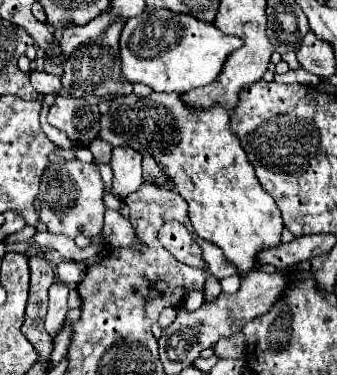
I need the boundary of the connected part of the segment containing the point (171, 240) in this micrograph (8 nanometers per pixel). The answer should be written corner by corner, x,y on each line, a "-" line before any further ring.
175,220
165,222
165,226
161,226
159,230
159,242
183,264
187,266
197,266
201,270
205,270
205,260
201,258
201,246
193,240
191,232

